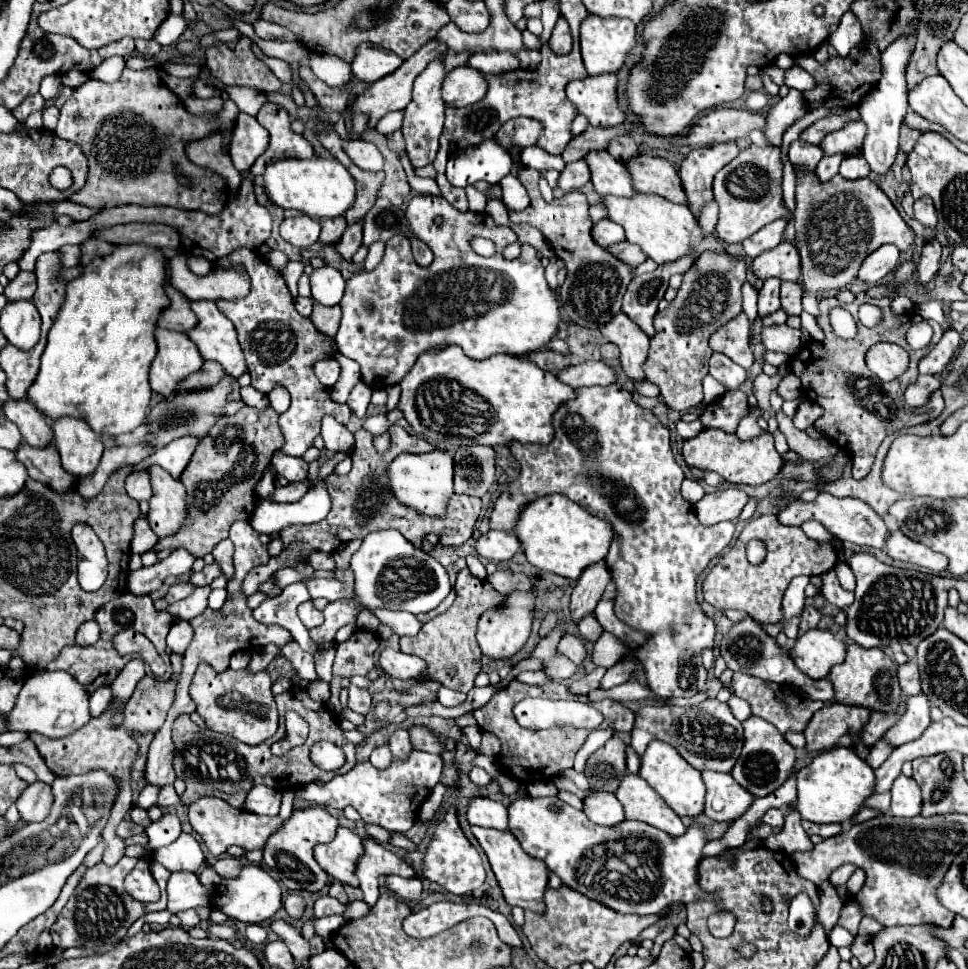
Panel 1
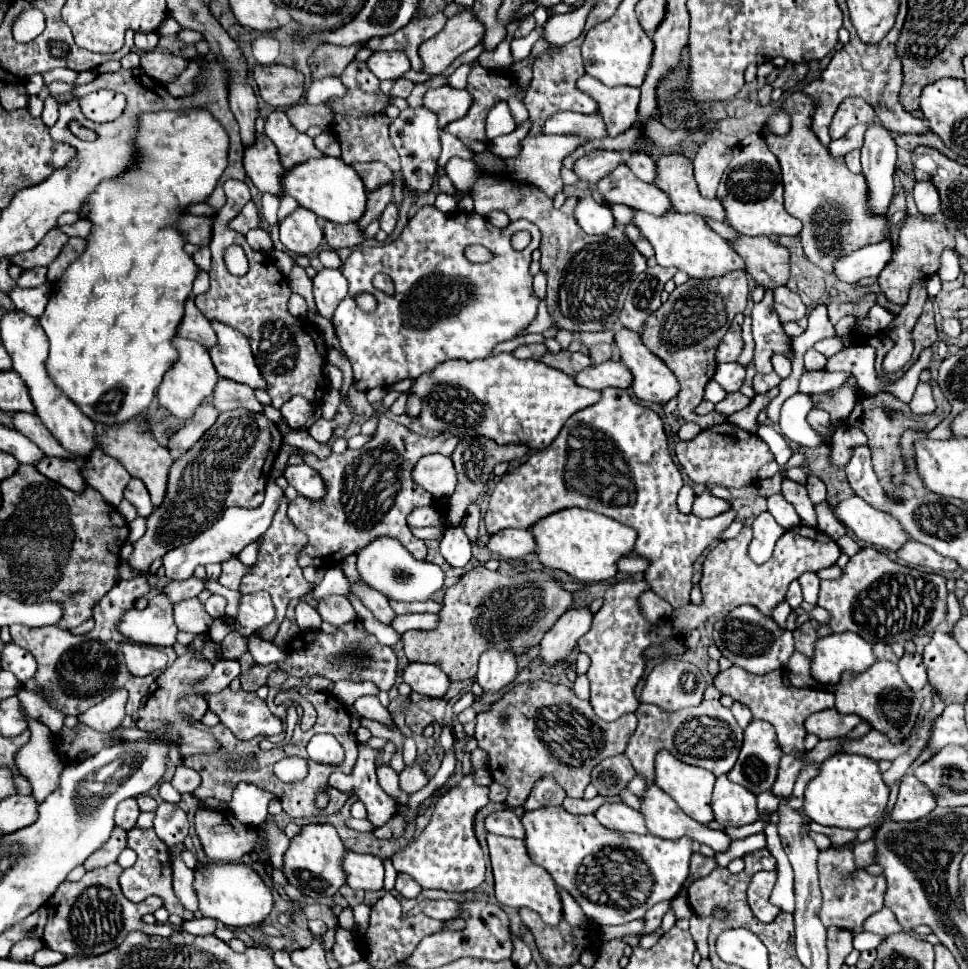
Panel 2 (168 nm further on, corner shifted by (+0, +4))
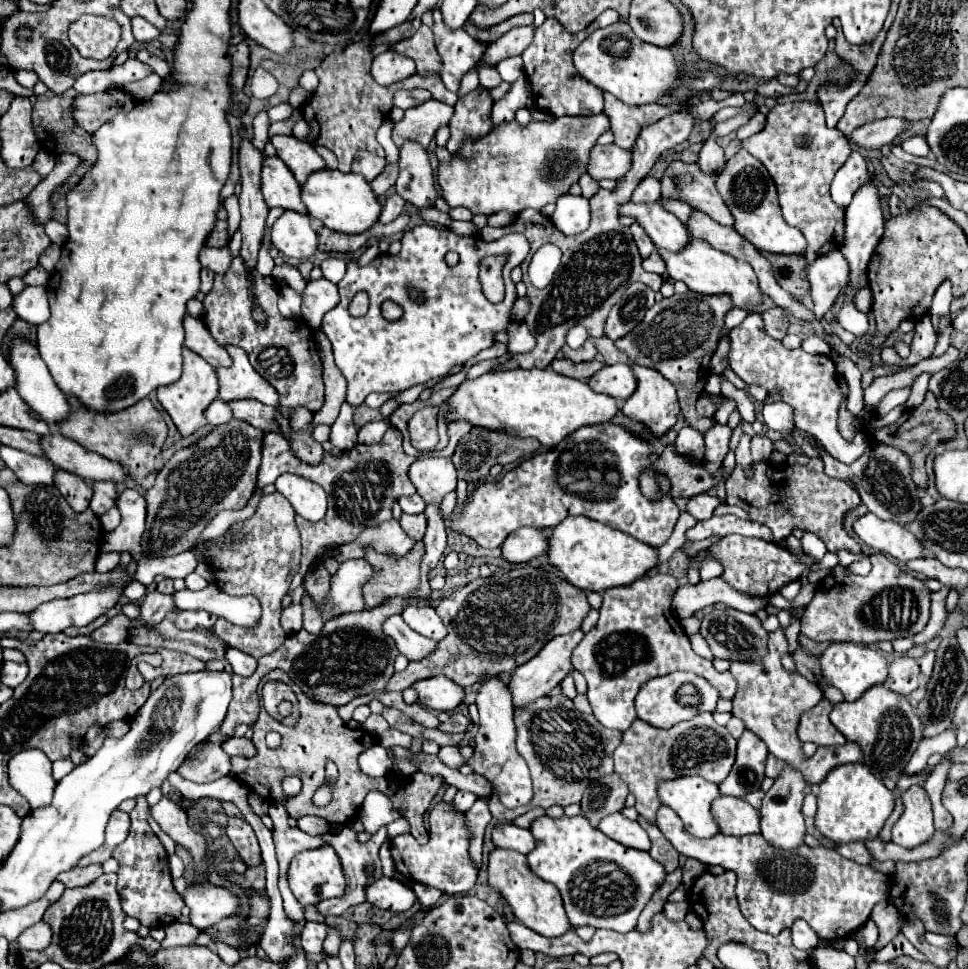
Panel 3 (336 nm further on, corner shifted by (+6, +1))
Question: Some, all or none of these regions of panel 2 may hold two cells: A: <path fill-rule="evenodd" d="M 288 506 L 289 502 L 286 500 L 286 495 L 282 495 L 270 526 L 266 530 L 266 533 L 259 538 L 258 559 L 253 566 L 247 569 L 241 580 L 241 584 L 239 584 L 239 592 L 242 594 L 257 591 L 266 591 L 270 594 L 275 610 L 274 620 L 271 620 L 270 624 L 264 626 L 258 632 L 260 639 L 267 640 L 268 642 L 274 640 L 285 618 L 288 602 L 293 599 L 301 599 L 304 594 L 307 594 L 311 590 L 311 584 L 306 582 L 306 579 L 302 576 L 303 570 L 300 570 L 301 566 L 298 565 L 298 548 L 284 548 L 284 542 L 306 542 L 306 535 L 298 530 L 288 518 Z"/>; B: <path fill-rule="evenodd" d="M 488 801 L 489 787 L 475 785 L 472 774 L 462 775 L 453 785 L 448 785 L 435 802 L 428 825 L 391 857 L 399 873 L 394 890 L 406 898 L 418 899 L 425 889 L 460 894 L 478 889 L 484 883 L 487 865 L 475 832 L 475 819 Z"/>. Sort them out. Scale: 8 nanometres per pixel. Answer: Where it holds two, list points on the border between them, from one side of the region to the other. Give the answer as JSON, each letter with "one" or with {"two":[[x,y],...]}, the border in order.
{"A":"one","B":{"two":[[399,873],[407,873],[424,889]]}}

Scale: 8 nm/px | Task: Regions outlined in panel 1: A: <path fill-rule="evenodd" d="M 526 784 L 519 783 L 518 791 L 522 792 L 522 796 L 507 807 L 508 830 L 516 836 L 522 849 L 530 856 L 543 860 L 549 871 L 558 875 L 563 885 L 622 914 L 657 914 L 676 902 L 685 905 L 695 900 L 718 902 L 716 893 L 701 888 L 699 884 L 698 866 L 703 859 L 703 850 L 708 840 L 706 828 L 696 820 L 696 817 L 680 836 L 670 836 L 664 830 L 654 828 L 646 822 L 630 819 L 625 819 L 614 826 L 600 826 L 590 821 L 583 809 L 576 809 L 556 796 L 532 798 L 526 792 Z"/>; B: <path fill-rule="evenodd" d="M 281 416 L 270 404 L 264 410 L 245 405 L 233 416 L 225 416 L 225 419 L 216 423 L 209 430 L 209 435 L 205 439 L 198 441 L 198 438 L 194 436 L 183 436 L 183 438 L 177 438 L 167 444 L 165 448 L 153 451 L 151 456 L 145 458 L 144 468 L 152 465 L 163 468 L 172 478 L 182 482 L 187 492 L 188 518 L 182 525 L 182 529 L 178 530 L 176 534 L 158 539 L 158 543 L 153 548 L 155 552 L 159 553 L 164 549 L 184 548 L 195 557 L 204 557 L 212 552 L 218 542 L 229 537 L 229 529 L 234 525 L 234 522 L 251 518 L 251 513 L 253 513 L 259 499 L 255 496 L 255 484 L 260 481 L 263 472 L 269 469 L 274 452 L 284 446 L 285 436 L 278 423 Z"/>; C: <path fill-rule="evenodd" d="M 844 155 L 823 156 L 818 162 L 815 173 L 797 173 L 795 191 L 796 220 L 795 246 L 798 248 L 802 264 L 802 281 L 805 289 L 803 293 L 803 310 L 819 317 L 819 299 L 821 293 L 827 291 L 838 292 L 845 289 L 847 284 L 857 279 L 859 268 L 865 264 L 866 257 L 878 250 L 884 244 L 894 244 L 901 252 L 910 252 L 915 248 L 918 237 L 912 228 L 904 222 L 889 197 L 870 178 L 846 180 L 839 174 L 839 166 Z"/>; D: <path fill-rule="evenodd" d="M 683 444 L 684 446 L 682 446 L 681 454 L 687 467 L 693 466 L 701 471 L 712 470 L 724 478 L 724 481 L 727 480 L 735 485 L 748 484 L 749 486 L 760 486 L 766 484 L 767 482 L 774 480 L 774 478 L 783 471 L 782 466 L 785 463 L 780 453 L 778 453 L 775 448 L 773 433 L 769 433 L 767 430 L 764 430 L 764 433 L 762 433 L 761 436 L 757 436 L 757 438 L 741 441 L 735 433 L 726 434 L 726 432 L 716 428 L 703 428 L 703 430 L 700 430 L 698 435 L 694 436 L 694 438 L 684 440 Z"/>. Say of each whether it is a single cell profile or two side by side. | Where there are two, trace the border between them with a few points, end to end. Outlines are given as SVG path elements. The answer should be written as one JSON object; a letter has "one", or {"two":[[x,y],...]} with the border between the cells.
{"A":"one","B":{"two":[[199,441],[181,472],[179,481]]},"C":{"two":[[815,173],[819,180],[824,181],[828,181],[838,173]]},"D":"one"}

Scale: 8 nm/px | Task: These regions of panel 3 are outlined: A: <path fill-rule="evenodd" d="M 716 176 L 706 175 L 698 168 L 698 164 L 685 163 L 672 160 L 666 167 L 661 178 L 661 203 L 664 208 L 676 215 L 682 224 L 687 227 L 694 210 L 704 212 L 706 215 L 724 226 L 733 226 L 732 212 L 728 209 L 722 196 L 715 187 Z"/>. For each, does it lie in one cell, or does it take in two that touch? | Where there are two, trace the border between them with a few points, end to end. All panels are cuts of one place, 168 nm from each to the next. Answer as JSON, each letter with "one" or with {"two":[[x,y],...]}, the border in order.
{"A":{"two":[[661,199],[681,200],[694,209]]}}

